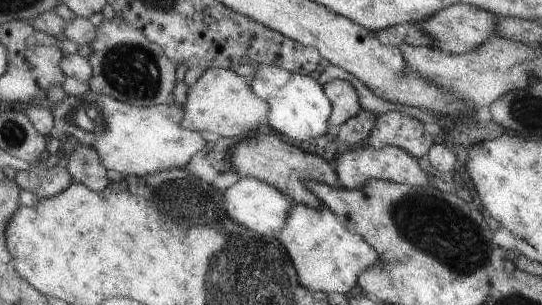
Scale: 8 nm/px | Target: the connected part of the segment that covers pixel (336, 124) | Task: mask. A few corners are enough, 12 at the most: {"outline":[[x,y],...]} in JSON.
{"outline":[[347,80],[329,81],[324,91],[332,105],[329,128],[339,129],[361,111]]}

